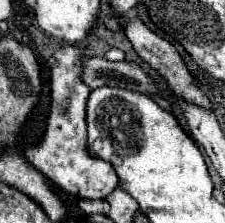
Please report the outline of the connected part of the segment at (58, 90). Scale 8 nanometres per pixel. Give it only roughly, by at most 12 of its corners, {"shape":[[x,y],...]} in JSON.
{"shape":[[82,50],[54,52],[52,102],[28,162],[77,199],[118,186],[86,146]]}

